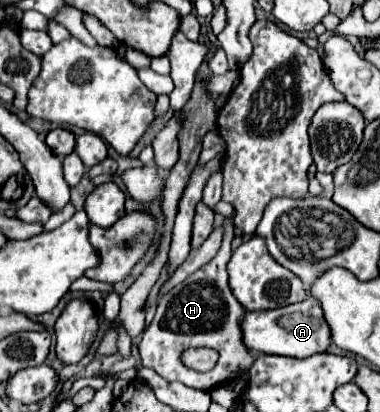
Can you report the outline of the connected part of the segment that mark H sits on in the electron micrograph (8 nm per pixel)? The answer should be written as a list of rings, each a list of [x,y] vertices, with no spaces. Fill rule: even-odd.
[[[226,218],[222,228],[224,240],[214,260],[202,266],[202,270],[194,272],[190,278],[186,278],[186,282],[174,286],[174,290],[170,290],[170,294],[166,294],[166,298],[158,302],[152,328],[148,326],[144,330],[142,340],[138,344],[144,368],[152,368],[164,380],[170,382],[178,380],[186,386],[200,390],[212,390],[214,386],[224,384],[232,372],[248,370],[254,362],[254,356],[246,350],[246,346],[242,346],[242,336],[238,330],[238,318],[242,318],[244,310],[228,286],[226,264],[232,254],[230,250],[230,242],[234,238],[232,218]],[[186,348],[216,348],[220,358],[212,370],[196,372],[182,364],[182,352]]]

